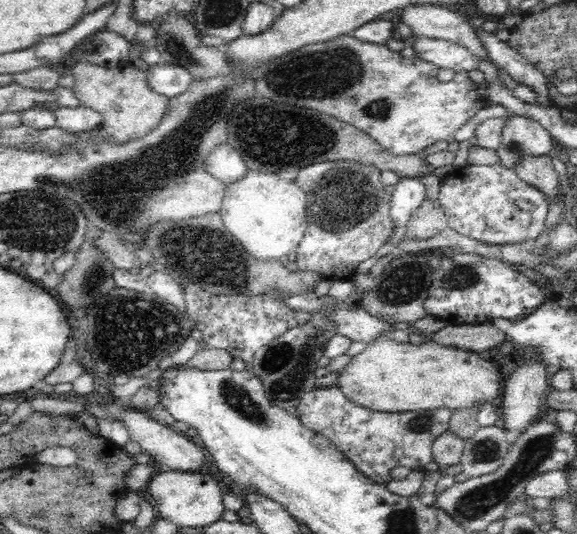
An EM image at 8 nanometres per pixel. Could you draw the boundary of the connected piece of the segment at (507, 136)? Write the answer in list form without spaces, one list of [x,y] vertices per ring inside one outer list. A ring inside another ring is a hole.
[[[510,114],[505,119],[500,147],[496,150],[502,167],[514,172],[515,164],[524,155],[546,155],[557,145],[537,120],[526,115]]]

